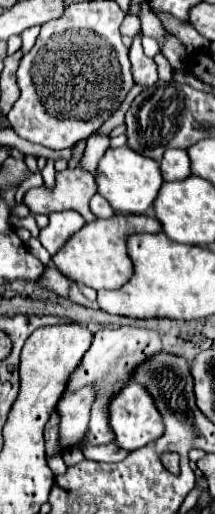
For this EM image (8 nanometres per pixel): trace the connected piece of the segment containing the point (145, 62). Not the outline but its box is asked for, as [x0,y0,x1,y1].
[129,35,157,87]

